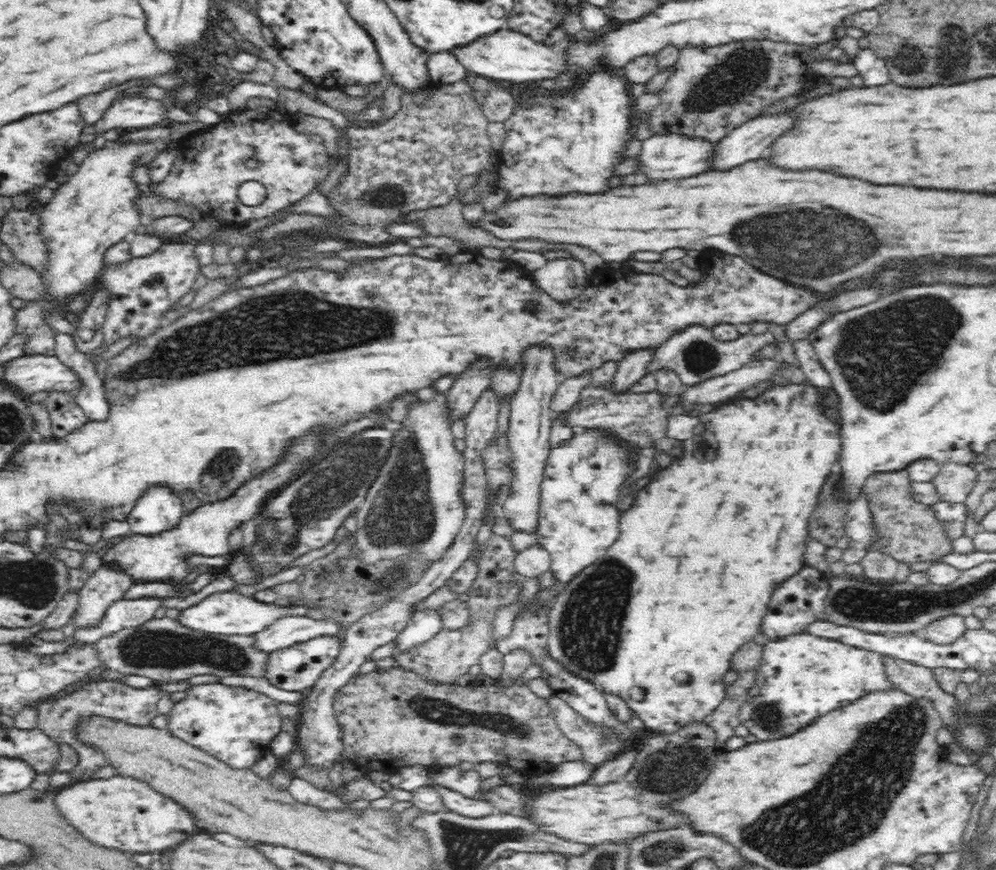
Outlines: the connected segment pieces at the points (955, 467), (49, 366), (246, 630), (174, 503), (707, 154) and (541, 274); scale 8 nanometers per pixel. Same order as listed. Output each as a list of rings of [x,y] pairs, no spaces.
[[[948,461],[940,467],[940,472],[932,478],[939,500],[949,503],[963,503],[975,487],[977,474],[971,465],[961,465]]]
[[[28,355],[4,363],[1,381],[30,396],[42,391],[76,391],[84,386],[80,375],[56,355]]]
[[[237,588],[228,590],[228,592],[214,592],[196,606],[190,606],[181,610],[176,618],[182,625],[188,626],[194,630],[200,630],[208,633],[221,635],[242,635],[250,636],[257,632],[262,632],[270,624],[274,624],[280,618],[286,616],[308,616],[310,607],[301,602],[292,603],[290,606],[278,606],[278,604],[269,604],[268,602],[259,602],[252,596],[240,594]]]
[[[164,484],[150,486],[138,498],[128,515],[131,534],[154,536],[176,528],[185,512],[185,504],[176,489]]]
[[[654,133],[649,138],[642,140],[642,150],[637,157],[639,171],[652,180],[670,180],[670,178],[690,178],[712,170],[714,156],[716,156],[716,142],[700,137],[691,137],[684,133]]]
[[[556,258],[548,261],[543,267],[534,271],[534,282],[540,286],[546,294],[550,294],[560,304],[570,304],[578,296],[584,294],[586,280],[592,276],[586,276],[582,262]]]

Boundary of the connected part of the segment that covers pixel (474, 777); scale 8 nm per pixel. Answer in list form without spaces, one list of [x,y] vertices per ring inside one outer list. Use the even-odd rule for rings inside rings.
[[[444,767],[439,770],[433,770],[432,778],[436,785],[442,785],[454,792],[466,796],[466,798],[475,798],[482,790],[482,778],[474,769],[461,771],[458,767]]]

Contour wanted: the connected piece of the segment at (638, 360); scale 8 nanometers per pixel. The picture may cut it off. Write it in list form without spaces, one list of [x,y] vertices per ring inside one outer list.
[[[640,348],[640,350],[634,350],[630,352],[630,356],[626,356],[622,362],[620,362],[620,368],[618,372],[614,374],[612,383],[614,383],[614,389],[624,392],[628,392],[627,388],[638,382],[646,373],[648,368],[652,364],[656,356],[656,348]]]

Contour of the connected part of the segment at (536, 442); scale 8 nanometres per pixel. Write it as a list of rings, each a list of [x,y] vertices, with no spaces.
[[[534,344],[522,352],[522,370],[518,388],[510,398],[510,417],[508,422],[508,445],[514,455],[514,480],[512,491],[503,496],[502,514],[514,531],[536,533],[538,528],[538,509],[541,497],[541,484],[544,470],[550,456],[550,432],[556,413],[550,409],[552,396],[561,378],[556,376],[556,352],[550,344]]]

